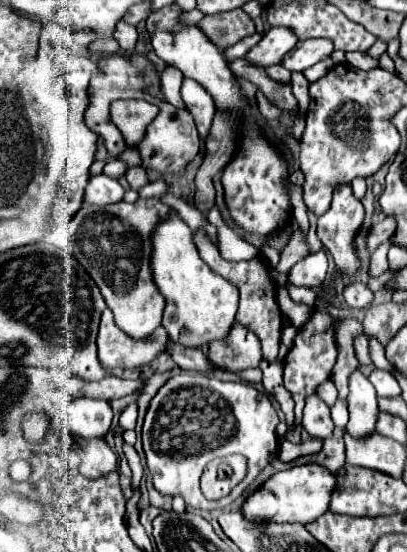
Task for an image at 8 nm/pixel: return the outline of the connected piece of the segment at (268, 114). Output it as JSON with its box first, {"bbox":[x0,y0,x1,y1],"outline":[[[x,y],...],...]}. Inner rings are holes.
{"bbox":[255,91,277,121],"outline":[[[257,91],[255,101],[257,101],[259,115],[261,115],[265,121],[275,121],[275,119],[277,119],[277,109],[273,109],[273,105],[269,105],[269,103],[267,103],[267,99],[263,97],[263,93],[259,93],[259,91]]]}

